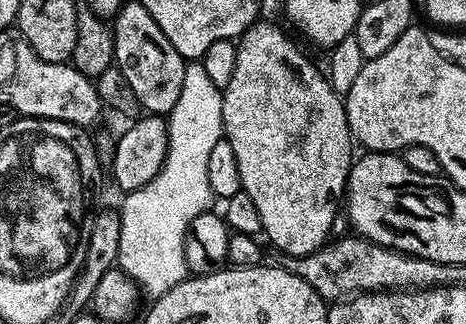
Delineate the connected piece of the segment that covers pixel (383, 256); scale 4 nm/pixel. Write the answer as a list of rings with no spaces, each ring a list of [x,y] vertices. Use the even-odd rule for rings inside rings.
[[[349,234],[341,240],[325,242],[317,252],[308,256],[284,256],[282,267],[290,274],[302,278],[326,302],[349,297],[361,290],[380,290],[385,286],[405,285],[428,286],[440,292],[438,264],[429,260],[417,259],[413,255],[404,255],[394,249],[374,244],[363,235]]]

